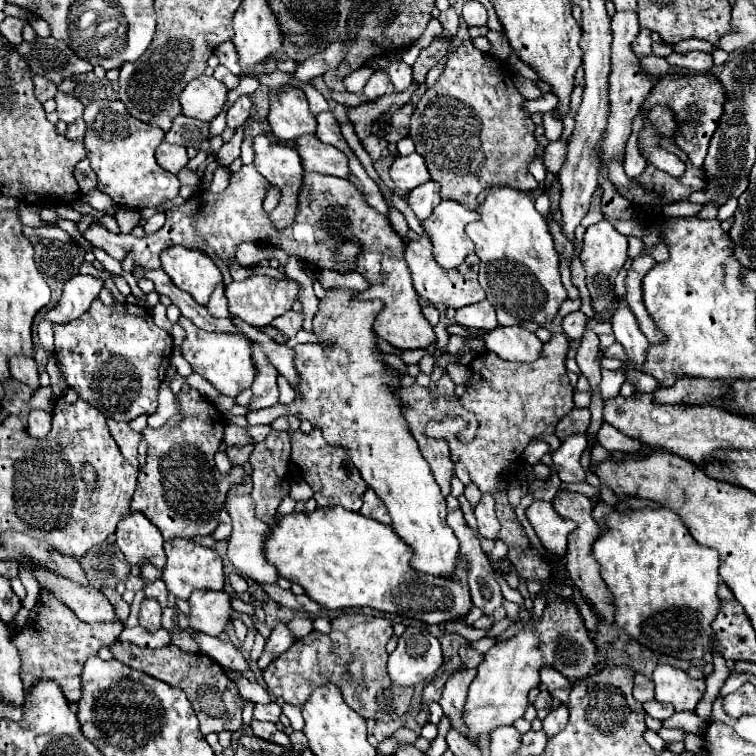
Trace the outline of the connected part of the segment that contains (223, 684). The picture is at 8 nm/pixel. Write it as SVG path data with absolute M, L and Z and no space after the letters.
M124 643L124 646L111 646L110 650L114 659L126 663L132 669L138 669L150 677L156 677L172 687L180 687L188 699L192 701L192 707L200 721L200 731L208 735L210 731L240 731L242 727L242 713L240 707L236 707L236 685L228 679L224 669L212 661L210 657L202 653L184 653L174 645L162 647L162 649L140 649L136 645Z

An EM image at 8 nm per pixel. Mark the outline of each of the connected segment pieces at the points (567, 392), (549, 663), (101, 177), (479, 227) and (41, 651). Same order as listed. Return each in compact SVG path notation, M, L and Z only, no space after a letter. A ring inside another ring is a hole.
M554 333L552 339L544 345L544 351L536 363L508 363L500 361L498 355L484 351L476 355L468 369L470 379L466 383L466 393L460 397L464 409L472 411L478 419L476 437L470 443L452 443L452 459L460 461L468 467L470 479L478 485L480 491L488 493L496 501L496 515L500 519L500 533L508 547L524 549L528 545L528 537L522 531L522 525L516 521L512 505L508 501L508 493L498 489L498 483L504 481L506 469L516 471L518 459L522 457L526 445L540 435L552 435L556 423L568 415L574 407L568 375L566 375L566 353L568 353L568 337L564 333Z
M562 597L550 601L538 621L524 621L522 629L514 637L496 643L484 655L478 675L470 685L464 713L472 743L478 743L480 733L490 733L500 725L512 725L524 715L526 697L530 689L540 685L542 667L558 667L558 671L572 683L588 679L596 669L596 645L590 639L576 605Z
M118 100L91 102L84 111L84 121L84 147L88 151L90 167L98 177L98 189L110 195L116 205L126 205L132 209L158 207L178 195L178 177L164 171L154 159L154 151L164 139L164 131L160 127L138 121Z
M510 187L488 189L488 197L478 207L478 213L482 219L478 223L468 225L468 237L474 241L476 255L480 257L478 283L486 291L486 299L496 309L498 323L522 325L534 321L538 325L548 325L560 311L560 305L568 299L568 293L560 281L560 267L558 267L560 259L558 253L554 251L546 219L534 209L534 201L526 193L520 193Z
M44 591L30 613L26 627L12 637L12 643L16 645L22 659L20 677L24 683L24 691L28 691L38 679L54 679L60 683L66 699L70 703L78 703L82 697L82 667L86 659L90 655L96 655L100 647L110 647L118 639L122 629L122 623L84 623L74 615L72 609L64 607L64 603L56 601ZM38 611L46 611L46 629L36 627Z

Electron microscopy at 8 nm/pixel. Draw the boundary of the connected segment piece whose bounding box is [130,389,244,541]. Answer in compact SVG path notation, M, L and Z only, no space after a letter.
M196 389L178 393L182 419L176 427L146 427L142 439L148 445L146 465L140 469L138 487L132 497L132 511L142 513L152 521L166 541L176 537L212 535L218 527L218 515L224 507L226 493L232 485L244 483L244 469L234 465L228 473L220 473L214 463L214 453L224 439L226 419L212 401Z

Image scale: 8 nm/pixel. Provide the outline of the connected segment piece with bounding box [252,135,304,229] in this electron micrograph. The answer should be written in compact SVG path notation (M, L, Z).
M258 135L258 137L254 137L252 149L254 149L254 167L256 167L256 171L258 171L268 183L276 185L276 187L280 189L280 193L282 193L282 199L280 199L278 207L270 213L270 221L272 221L278 229L290 227L290 225L292 225L292 219L296 217L298 191L300 191L302 177L304 177L304 169L302 169L300 157L298 157L296 149L286 147L286 145L278 145L278 143L276 143L274 139L270 139L268 135Z

